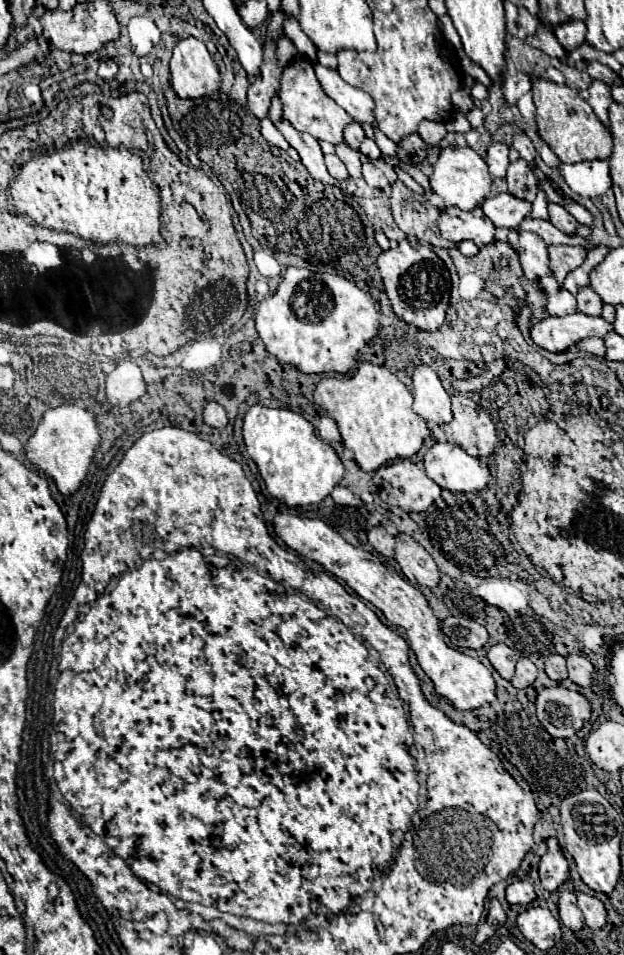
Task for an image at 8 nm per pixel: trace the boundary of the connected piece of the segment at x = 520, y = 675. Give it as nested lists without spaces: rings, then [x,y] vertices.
[[[520,658],[516,662],[516,674],[512,678],[512,686],[518,688],[518,690],[522,690],[522,688],[530,686],[536,680],[536,676],[538,676],[536,666],[528,658]]]

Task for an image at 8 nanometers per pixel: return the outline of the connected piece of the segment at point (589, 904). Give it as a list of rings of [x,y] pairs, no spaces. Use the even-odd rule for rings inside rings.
[[[576,892],[576,898],[578,898],[578,908],[584,914],[586,926],[592,930],[600,930],[606,924],[604,904],[596,896],[588,896],[584,892]]]

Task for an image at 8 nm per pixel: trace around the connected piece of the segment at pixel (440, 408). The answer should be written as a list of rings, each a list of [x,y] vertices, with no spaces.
[[[418,366],[412,376],[414,412],[432,424],[446,424],[452,420],[450,396],[440,384],[436,372],[428,366]]]

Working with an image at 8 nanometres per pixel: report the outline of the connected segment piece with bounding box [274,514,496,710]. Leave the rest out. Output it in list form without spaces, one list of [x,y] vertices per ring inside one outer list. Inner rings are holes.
[[[278,514],[274,518],[276,534],[298,554],[322,564],[328,572],[342,578],[360,598],[374,604],[384,612],[384,616],[406,630],[408,644],[414,650],[418,664],[434,682],[438,694],[448,698],[458,710],[472,710],[480,708],[486,702],[496,698],[496,682],[492,672],[476,658],[458,652],[444,642],[444,632],[440,630],[440,620],[432,614],[424,594],[414,588],[408,580],[404,580],[390,564],[380,562],[378,556],[348,544],[336,530],[326,526],[322,520],[300,518],[293,514]]]

